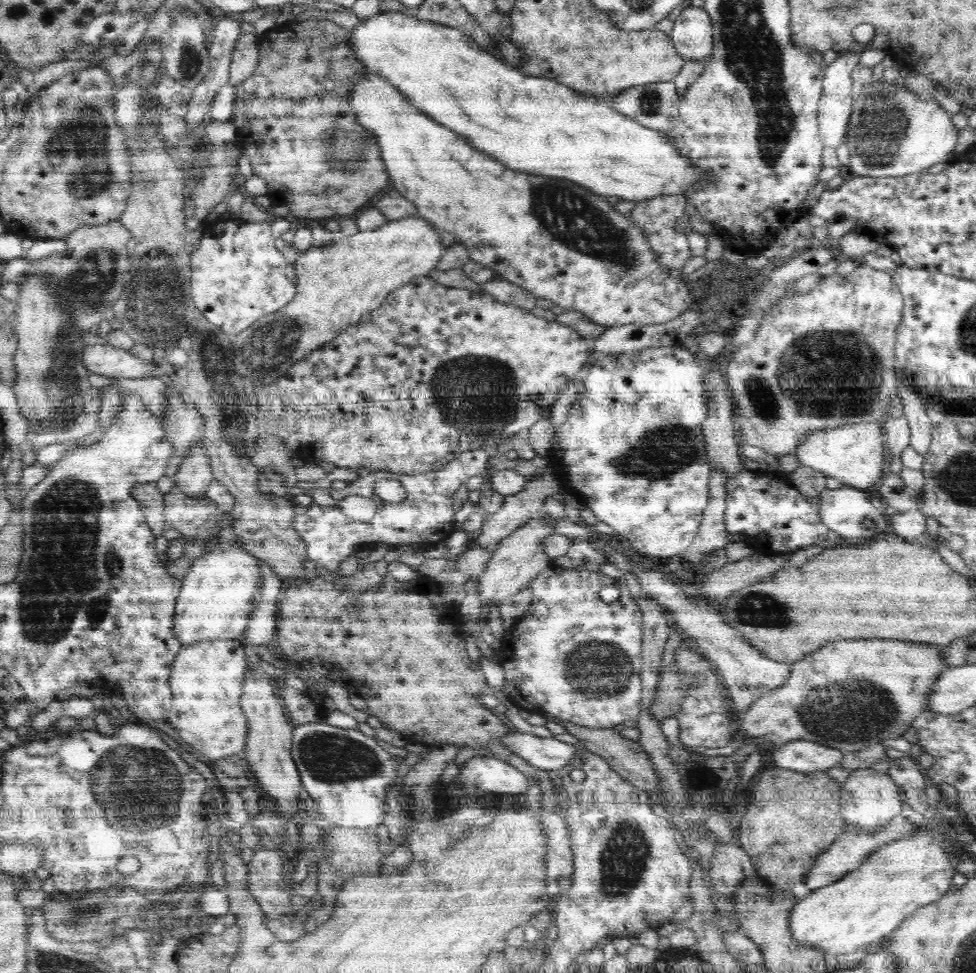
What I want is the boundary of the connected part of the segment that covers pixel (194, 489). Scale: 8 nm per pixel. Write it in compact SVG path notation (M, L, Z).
M204 444L198 445L191 449L188 457L184 457L184 461L173 476L180 492L188 498L202 498L206 495L210 482L215 480L207 448Z

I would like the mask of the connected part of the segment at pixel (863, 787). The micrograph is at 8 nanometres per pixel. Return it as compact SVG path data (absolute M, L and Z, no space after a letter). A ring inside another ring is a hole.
M872 768L851 771L841 786L839 814L852 829L862 833L874 834L884 828L905 806L904 794L887 773Z

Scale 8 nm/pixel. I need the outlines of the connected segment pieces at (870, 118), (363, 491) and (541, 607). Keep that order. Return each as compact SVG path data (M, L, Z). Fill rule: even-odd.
M872 81L854 100L848 121L850 175L864 177L907 177L926 172L955 153L958 131L950 114L936 99L921 100L902 81Z
M483 449L465 451L459 458L448 462L440 470L432 472L408 475L404 473L392 473L386 470L372 471L366 476L359 476L349 483L345 488L336 490L331 488L331 496L336 500L342 500L347 496L363 496L377 504L377 511L370 522L354 520L344 512L338 505L326 507L322 515L310 518L308 515L296 513L292 519L293 529L305 542L307 557L317 562L320 568L325 567L328 571L336 573L340 562L346 560L350 554L357 553L364 544L386 544L420 543L425 547L443 542L459 527L454 520L454 504L452 494L466 483L468 478L474 475L484 476L488 467L488 454ZM377 480L397 480L402 483L406 491L406 498L402 502L393 503L378 497L374 492L374 484Z
M549 564L534 580L531 580L530 589L532 591L532 604L528 610L518 618L511 622L509 629L506 629L504 636L501 638L501 648L498 656L500 657L500 665L505 673L505 686L502 692L506 694L509 701L516 704L520 710L529 711L533 713L546 713L552 715L552 718L564 722L570 722L578 726L584 726L588 729L604 729L604 728L620 728L626 721L632 721L639 718L641 712L641 690L642 680L640 679L640 669L642 668L641 649L642 649L642 613L639 605L635 603L630 595L630 590L626 585L626 579L622 579L621 591L618 600L611 603L604 603L598 596L599 590L602 586L616 584L616 581L601 572L588 571L587 569L580 571L572 571L561 569L556 564Z

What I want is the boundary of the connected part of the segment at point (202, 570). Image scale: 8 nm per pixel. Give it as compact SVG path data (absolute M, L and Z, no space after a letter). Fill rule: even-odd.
M240 545L226 549L216 547L197 558L181 581L182 590L174 604L174 633L183 646L207 640L242 637L254 609L254 594L262 586L260 559Z

